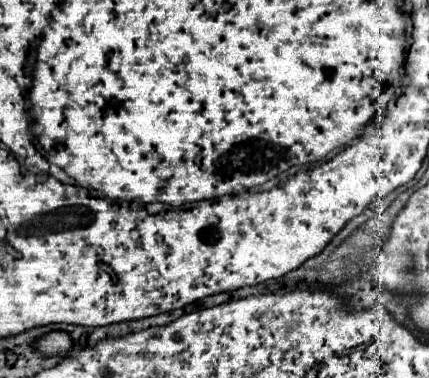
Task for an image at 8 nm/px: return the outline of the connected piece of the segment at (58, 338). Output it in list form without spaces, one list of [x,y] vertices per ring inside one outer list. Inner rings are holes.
[[[50,332],[44,338],[36,340],[36,348],[44,352],[44,356],[54,356],[54,354],[66,354],[72,348],[72,340],[66,332]]]

